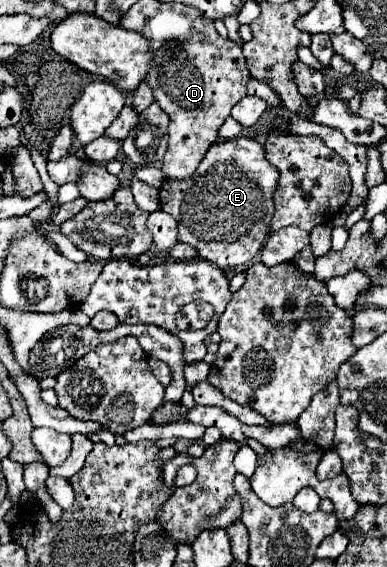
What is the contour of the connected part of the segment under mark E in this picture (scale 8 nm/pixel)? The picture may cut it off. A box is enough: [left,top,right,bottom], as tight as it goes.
[160,137,278,267]

